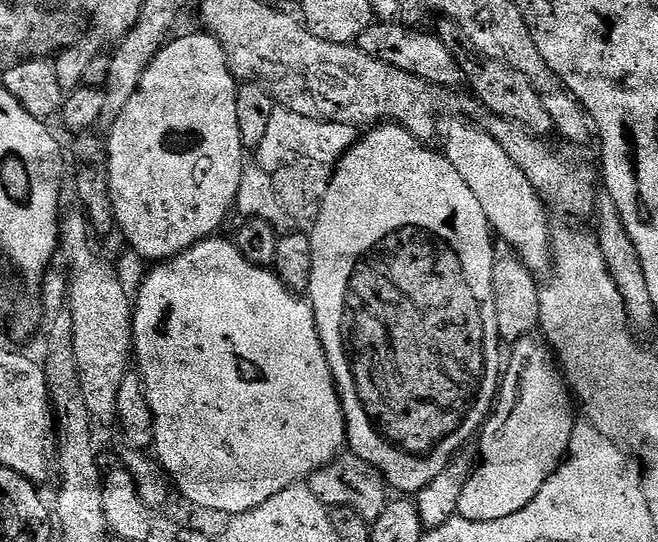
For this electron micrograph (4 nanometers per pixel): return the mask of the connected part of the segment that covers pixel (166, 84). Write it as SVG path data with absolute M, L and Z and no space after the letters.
M203 30L192 32L189 36L178 36L169 39L168 43L160 49L159 54L154 58L154 62L150 62L146 74L142 74L142 82L138 86L134 98L130 98L130 102L126 102L126 110L122 110L122 114L118 114L118 118L110 125L109 132L112 133L106 136L108 169L110 170L110 194L114 202L116 228L128 239L127 247L143 256L145 261L148 262L170 260L172 257L185 252L187 248L193 248L199 240L215 237L219 233L216 231L223 226L228 211L230 213L233 211L238 186L242 182L242 174L246 167L246 161L244 161L246 149L242 142L242 134L238 134L238 102L236 101L238 81L228 68L228 59L218 42L218 38L208 35Z

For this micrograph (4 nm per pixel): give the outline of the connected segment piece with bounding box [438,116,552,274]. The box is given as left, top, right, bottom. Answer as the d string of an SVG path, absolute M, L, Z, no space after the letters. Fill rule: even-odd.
M452 116L438 124L439 139L444 139L442 154L462 174L462 182L470 186L474 198L482 205L488 225L503 243L510 245L526 267L534 274L551 267L551 227L546 218L547 207L540 194L510 155L485 127L467 124Z

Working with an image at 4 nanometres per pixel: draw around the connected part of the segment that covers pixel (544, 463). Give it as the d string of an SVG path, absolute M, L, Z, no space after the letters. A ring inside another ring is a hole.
M532 333L515 341L510 348L510 360L505 363L501 383L494 401L494 407L479 433L478 463L462 498L458 501L458 514L470 522L494 522L518 514L542 490L544 483L553 472L564 463L568 447L572 441L572 431L577 426L578 417L572 413L574 400L567 381L559 369L555 353L543 335Z

